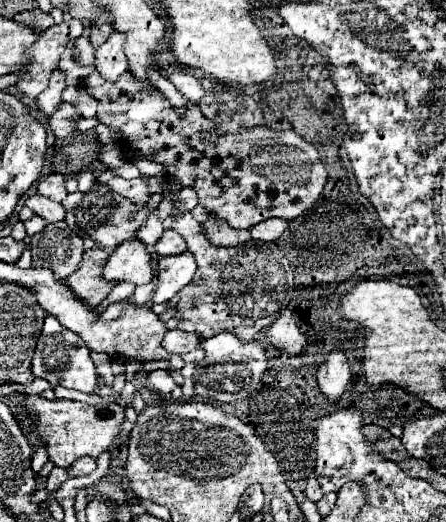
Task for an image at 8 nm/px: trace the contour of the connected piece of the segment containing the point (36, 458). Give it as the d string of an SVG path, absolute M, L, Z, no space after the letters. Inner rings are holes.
M39 442L37 450L33 454L33 472L39 474L39 470L45 466L45 462L47 462L47 450L43 450L43 442Z

